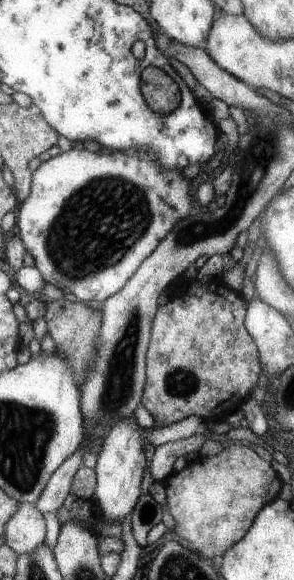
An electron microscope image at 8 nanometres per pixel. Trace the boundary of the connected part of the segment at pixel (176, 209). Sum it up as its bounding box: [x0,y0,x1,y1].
[16,147,198,302]

